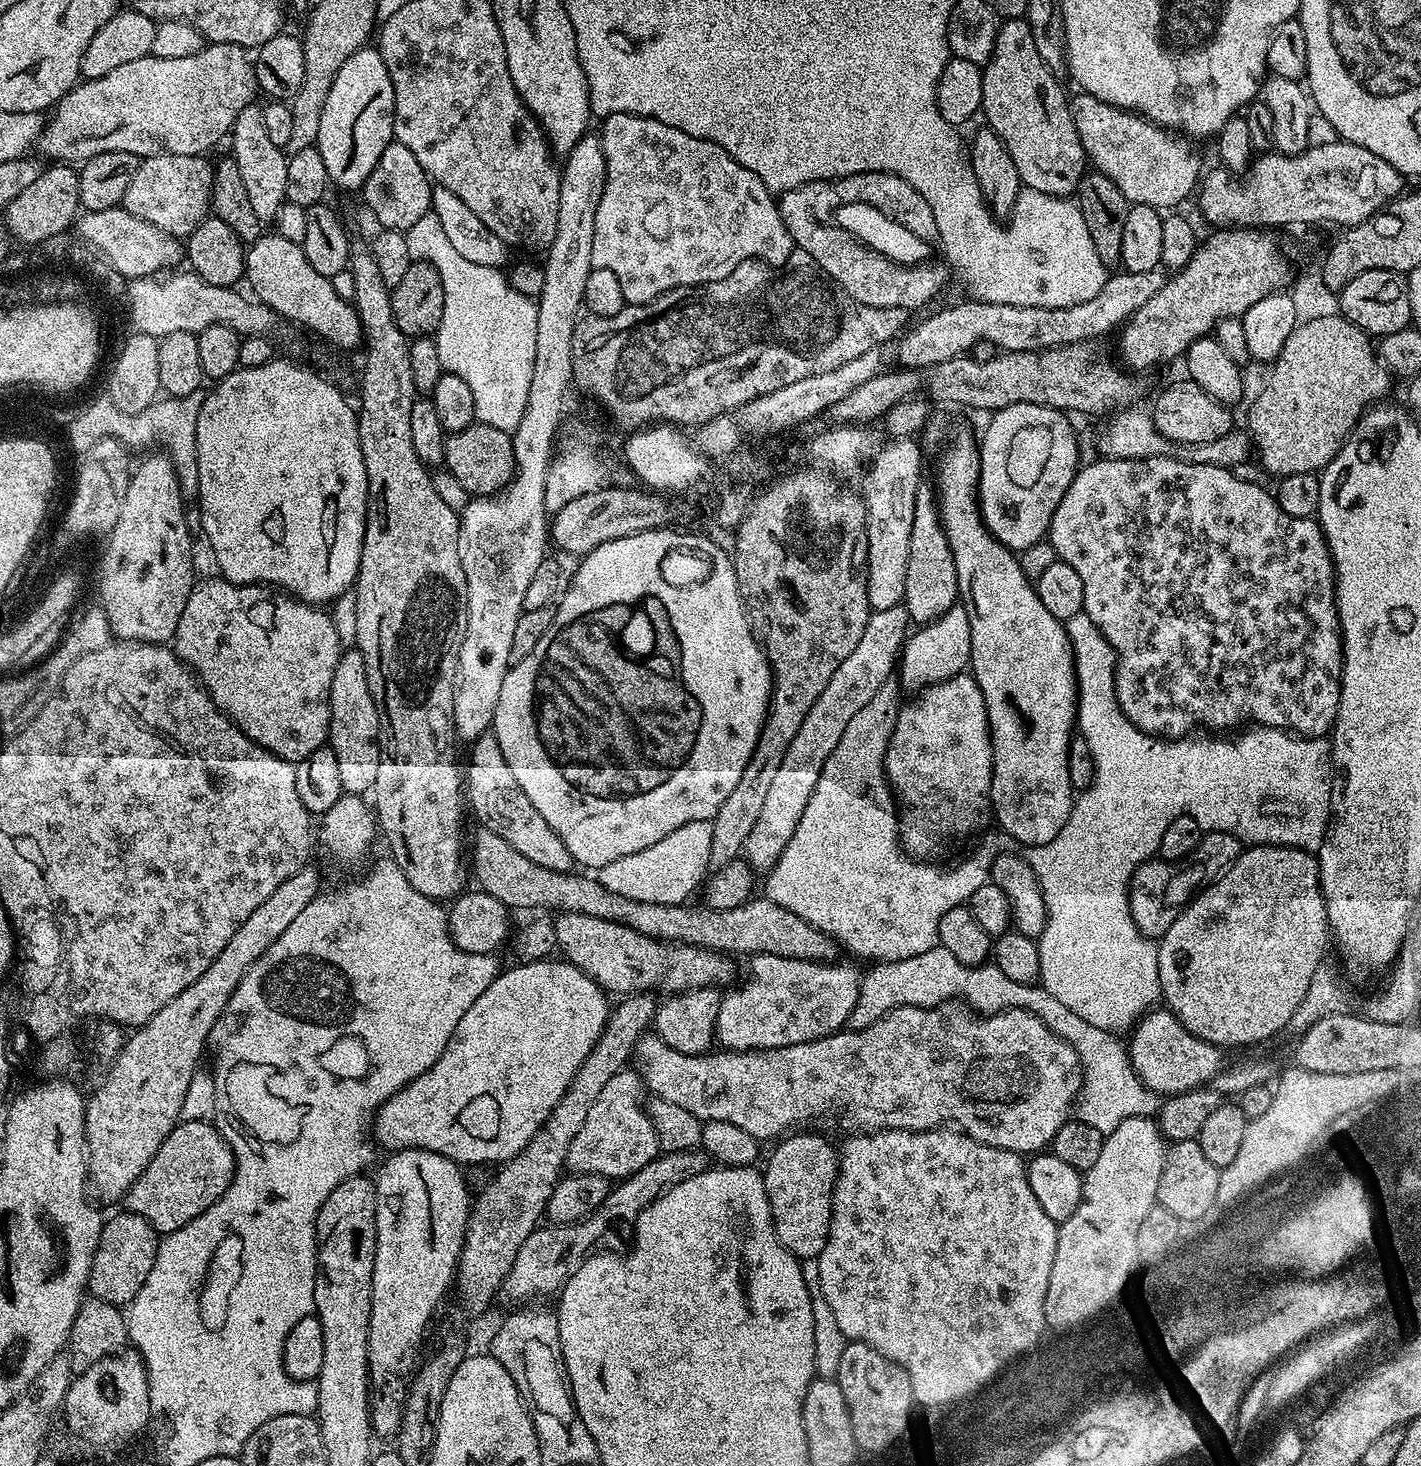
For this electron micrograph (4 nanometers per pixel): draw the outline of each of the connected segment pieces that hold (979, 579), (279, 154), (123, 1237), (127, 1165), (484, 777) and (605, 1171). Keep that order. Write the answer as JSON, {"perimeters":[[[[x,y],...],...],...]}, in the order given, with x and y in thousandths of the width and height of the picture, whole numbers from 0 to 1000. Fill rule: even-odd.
{"perimeters":[[[[673,292],[667,299],[669,302],[660,318],[660,346],[662,357],[669,370],[669,378],[671,378],[671,386],[674,389],[675,409],[683,422],[683,460],[688,465],[691,476],[694,476],[698,501],[698,557],[710,574],[716,573],[723,577],[738,576],[752,560],[756,548],[752,511],[757,497],[757,455],[752,429],[749,424],[742,422],[742,419],[733,413],[728,398],[720,391],[717,379],[700,368],[690,353],[688,298],[684,298],[678,292]]],[[[175,72],[167,78],[163,84],[162,96],[163,95],[163,108],[166,110],[170,119],[170,125],[173,126],[173,133],[176,135],[176,141],[179,146],[184,151],[194,151],[201,137],[201,113],[203,106],[201,102],[193,100],[193,96],[187,92],[187,85],[184,84],[183,74]]],[[[84,825],[82,829],[76,829],[69,847],[69,853],[66,853],[66,861],[63,864],[61,881],[72,888],[77,888],[82,891],[93,889],[94,883],[100,880],[100,874],[106,870],[108,864],[108,858],[111,858],[111,850],[113,844],[108,836],[103,834],[97,828]]],[[[217,588],[206,598],[201,599],[201,602],[198,602],[198,604],[196,604],[196,607],[193,607],[193,610],[190,610],[190,613],[187,613],[187,615],[184,615],[184,618],[182,618],[182,621],[179,621],[179,623],[176,623],[176,626],[173,626],[173,629],[170,629],[167,634],[165,634],[165,640],[162,640],[156,651],[153,651],[153,653],[148,656],[145,664],[142,664],[139,670],[134,670],[134,673],[131,673],[131,675],[128,675],[125,681],[120,681],[120,683],[117,683],[117,686],[114,686],[111,692],[106,693],[88,709],[87,716],[83,719],[76,733],[70,737],[67,745],[61,748],[59,754],[62,804],[67,815],[68,813],[73,819],[87,819],[100,798],[106,795],[106,790],[111,787],[111,782],[117,779],[118,774],[127,766],[128,751],[131,750],[134,735],[137,735],[137,733],[141,728],[141,720],[143,718],[144,720],[147,714],[146,706],[151,703],[151,697],[153,697],[153,694],[159,689],[167,670],[170,670],[173,662],[176,662],[176,659],[179,659],[179,656],[182,656],[182,653],[184,653],[184,651],[187,651],[187,648],[190,648],[190,645],[196,643],[198,634],[201,634],[201,632],[204,632],[204,629],[207,629],[207,626],[210,626],[210,623],[213,623],[213,621],[215,621],[215,618],[218,618],[218,615],[221,615],[221,613],[226,611],[225,595],[221,589]]],[[[346,498],[340,499],[336,505],[331,505],[331,510],[332,514],[325,527],[325,535],[328,538],[329,550],[332,550],[333,555],[338,559],[337,564],[348,566],[348,569],[359,574],[365,583],[373,585],[373,588],[379,588],[379,591],[384,591],[384,593],[403,594],[404,587],[401,580],[398,580],[398,574],[387,566],[384,558],[379,555],[376,547],[373,547],[365,531],[362,531],[362,525],[359,525],[359,520],[356,520],[353,509],[350,509],[349,500]]],[[[440,730],[432,733],[426,741],[424,741],[424,746],[415,754],[415,760],[412,760],[412,765],[410,765],[410,771],[404,774],[404,779],[401,779],[399,796],[403,800],[417,799],[429,804],[445,802],[452,795],[465,788],[464,776],[459,767],[453,755],[455,743],[450,732]]]]}

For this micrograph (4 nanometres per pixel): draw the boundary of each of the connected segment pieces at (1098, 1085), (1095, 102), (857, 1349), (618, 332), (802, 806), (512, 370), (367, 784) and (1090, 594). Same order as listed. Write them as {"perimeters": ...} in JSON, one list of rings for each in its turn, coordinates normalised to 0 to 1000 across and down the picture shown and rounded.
{"perimeters":[[[[659,645],[652,648],[652,651],[643,651],[643,653],[624,656],[623,658],[616,656],[612,660],[614,661],[612,663],[609,662],[605,666],[605,680],[601,686],[598,696],[600,702],[612,701],[615,697],[618,697],[618,694],[621,694],[630,688],[659,688],[662,685],[666,685],[671,681],[681,685],[682,688],[690,692],[707,690],[709,688],[721,688],[723,690],[727,690],[730,694],[733,694],[736,697],[736,700],[739,700],[739,703],[742,703],[742,705],[747,707],[759,719],[761,729],[759,761],[767,768],[770,768],[770,771],[779,774],[783,772],[792,763],[810,762],[818,752],[814,745],[811,742],[809,742],[799,732],[799,728],[797,726],[797,722],[794,719],[792,710],[790,709],[788,710],[789,707],[786,705],[779,704],[773,700],[767,700],[767,697],[764,697],[764,694],[759,694],[759,692],[756,692],[756,689],[752,689],[749,685],[745,683],[745,681],[742,681],[742,678],[739,678],[733,673],[720,671],[708,667],[708,664],[705,664],[705,662],[702,662],[700,656],[693,656],[686,659],[678,658],[674,656],[674,653],[671,653],[671,651],[669,651],[669,648]]],[[[764,62],[759,65],[754,66],[753,73],[765,111],[771,117],[778,119],[790,130],[795,140],[828,143],[838,131],[840,133],[842,130],[846,117],[844,106],[839,102],[838,95],[811,85],[802,76],[776,70]]],[[[603,914],[595,916],[593,929],[590,932],[587,941],[595,954],[601,981],[605,981],[605,985],[610,986],[611,988],[620,988],[620,986],[625,985],[625,983],[628,982],[628,980],[631,980],[631,977],[633,977],[633,975],[636,973],[640,956],[639,941],[637,941],[636,937],[633,936],[630,931],[620,928],[618,921],[615,921]]],[[[559,171],[556,176],[547,183],[538,177],[526,177],[511,190],[499,194],[490,194],[488,196],[475,196],[466,200],[456,207],[442,207],[437,213],[429,217],[412,215],[406,218],[404,231],[403,231],[403,259],[405,264],[408,264],[414,270],[417,270],[428,280],[428,284],[436,292],[441,293],[452,293],[463,289],[482,291],[490,289],[495,291],[505,285],[509,281],[517,281],[525,274],[531,271],[536,271],[539,269],[545,269],[545,266],[550,266],[550,263],[556,263],[556,261],[562,261],[562,258],[570,258],[570,255],[581,255],[584,252],[590,252],[595,247],[609,241],[609,239],[615,239],[630,233],[640,223],[640,211],[621,210],[621,209],[609,209],[601,203],[598,203],[588,194],[584,189],[570,176],[570,173]]],[[[635,412],[612,420],[604,441],[601,441],[601,444],[593,451],[593,454],[587,457],[581,471],[578,471],[578,473],[576,473],[576,479],[570,482],[570,487],[567,487],[559,506],[556,506],[556,512],[553,512],[553,517],[550,517],[550,523],[548,523],[542,539],[539,541],[536,554],[524,574],[522,584],[530,593],[545,591],[550,580],[553,580],[553,574],[556,574],[559,563],[562,563],[564,553],[567,553],[567,547],[570,547],[570,542],[573,542],[573,536],[576,536],[581,517],[587,514],[587,509],[590,509],[593,501],[595,501],[598,490],[601,490],[601,487],[604,487],[604,484],[607,484],[607,482],[618,473],[618,468],[621,468],[621,465],[628,462],[640,431],[640,424]]],[[[303,143],[294,149],[294,151],[291,151],[291,154],[289,154],[284,159],[284,162],[291,178],[299,177],[304,180],[305,184],[308,184],[308,190],[311,190],[311,220],[305,231],[312,253],[322,255],[322,258],[325,258],[325,261],[331,263],[331,267],[334,269],[335,286],[337,289],[350,291],[350,293],[358,296],[362,295],[370,280],[370,271],[373,271],[373,258],[376,258],[376,233],[379,233],[378,205],[361,196],[360,190],[353,183],[336,181],[334,179],[325,176],[325,173],[322,173],[322,171],[319,171],[319,168],[314,162],[311,151],[308,151]]],[[[252,443],[240,444],[238,454],[235,454],[235,465],[232,465],[232,487],[234,492],[231,496],[231,505],[238,517],[238,526],[241,530],[242,540],[245,542],[258,541],[263,536],[263,531],[266,531],[267,490],[265,480],[260,473],[260,465],[258,462],[258,452]]],[[[813,311],[812,312],[804,312],[803,314],[780,314],[773,312],[769,317],[764,316],[758,321],[756,329],[753,329],[753,334],[747,337],[747,342],[745,342],[745,348],[742,348],[742,353],[738,359],[736,368],[740,371],[744,380],[750,383],[761,394],[763,400],[763,416],[762,420],[781,438],[781,441],[785,447],[785,475],[795,492],[801,495],[808,502],[815,502],[817,503],[833,503],[841,500],[844,494],[848,494],[850,498],[864,498],[861,497],[870,497],[873,495],[886,495],[887,497],[902,497],[913,502],[928,502],[934,503],[937,499],[937,495],[940,492],[942,482],[943,481],[943,460],[946,456],[946,437],[943,430],[943,420],[940,415],[940,389],[937,387],[937,379],[935,377],[935,371],[932,369],[932,362],[929,361],[928,357],[924,353],[908,353],[902,345],[899,345],[897,338],[892,336],[887,330],[880,330],[878,327],[875,327],[868,320],[860,318],[852,318],[851,317],[838,317],[832,315],[827,311]]]]}

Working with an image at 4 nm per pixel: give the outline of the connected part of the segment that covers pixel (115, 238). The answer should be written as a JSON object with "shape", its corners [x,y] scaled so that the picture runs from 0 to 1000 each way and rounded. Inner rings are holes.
{"shape":[[[87,142],[59,145],[56,148],[55,161],[60,167],[64,168],[70,174],[80,179],[80,184],[86,190],[107,190],[124,177],[127,177],[128,166],[123,161],[118,161],[111,154],[91,146]],[[65,166],[65,167],[65,167]]]}

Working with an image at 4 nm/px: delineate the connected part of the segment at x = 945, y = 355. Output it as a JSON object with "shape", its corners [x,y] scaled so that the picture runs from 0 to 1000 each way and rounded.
{"shape":[[[806,184],[806,187],[786,186],[786,188],[780,188],[778,190],[770,203],[749,210],[711,209],[686,203],[679,204],[679,207],[664,210],[652,216],[648,221],[643,220],[633,230],[633,248],[637,251],[654,252],[669,244],[683,241],[685,236],[692,232],[700,233],[704,241],[734,240],[736,237],[745,237],[747,235],[768,233],[771,229],[777,229],[782,224],[787,224],[802,210],[806,209],[815,198],[818,198],[821,190],[820,186],[816,184]]]}

